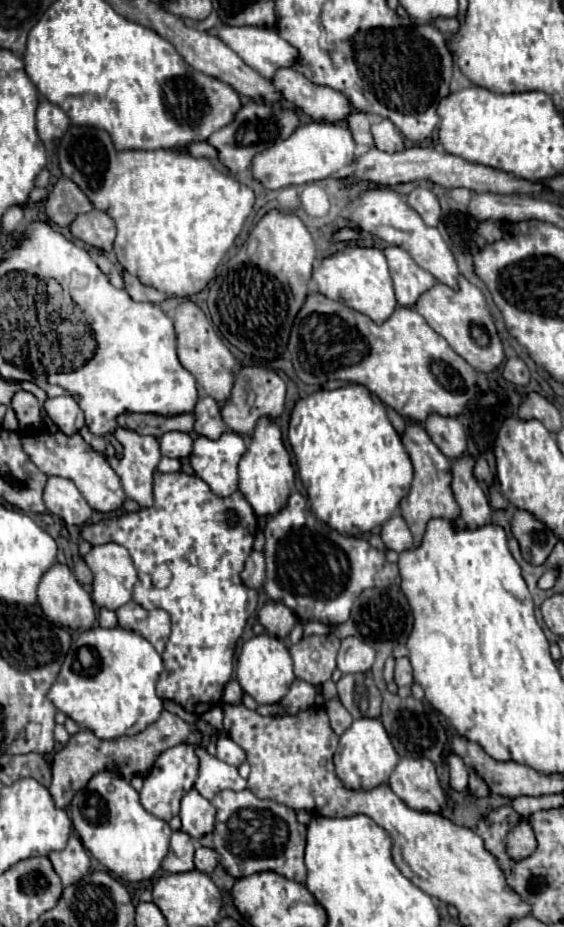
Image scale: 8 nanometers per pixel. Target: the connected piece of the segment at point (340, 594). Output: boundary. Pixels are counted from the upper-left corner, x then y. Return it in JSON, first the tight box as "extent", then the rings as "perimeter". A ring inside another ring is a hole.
{"extent":[265,492,399,624],"perimeter":[[[293,492],[287,500],[287,506],[271,516],[265,526],[265,560],[267,560],[267,580],[265,580],[265,592],[269,598],[283,602],[289,606],[301,622],[323,622],[323,624],[341,624],[349,618],[349,610],[353,606],[353,598],[357,598],[365,588],[387,588],[397,578],[399,570],[397,564],[391,564],[385,560],[385,550],[375,550],[367,540],[345,536],[321,522],[309,508],[307,500]]]}

